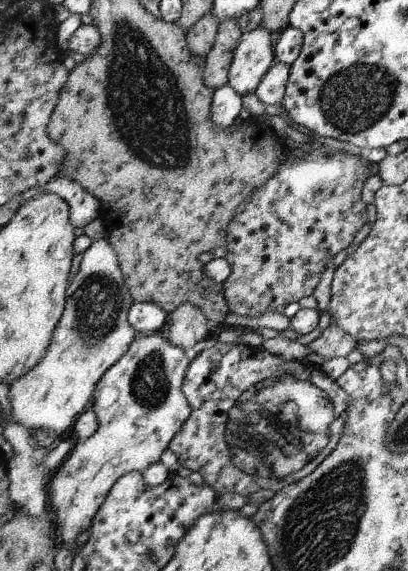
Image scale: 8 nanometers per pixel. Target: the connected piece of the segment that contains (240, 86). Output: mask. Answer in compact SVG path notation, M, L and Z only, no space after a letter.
M265 27L243 33L232 59L228 84L240 95L255 93L273 63L271 35Z

